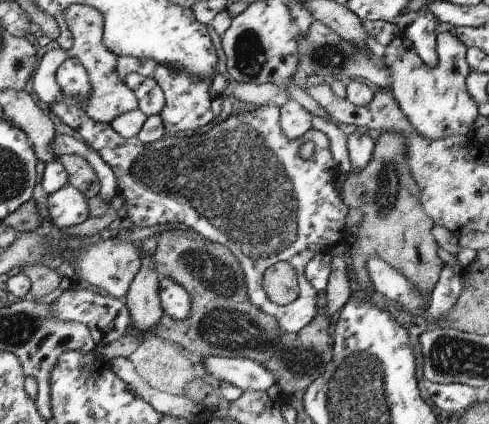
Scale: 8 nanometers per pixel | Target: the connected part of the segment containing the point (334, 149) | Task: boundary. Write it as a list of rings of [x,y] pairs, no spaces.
[[[315,115],[312,116],[312,129],[320,130],[328,136],[330,152],[332,152],[334,160],[338,163],[339,170],[348,173],[352,168],[347,147],[348,129],[339,127],[333,120],[328,121]]]

